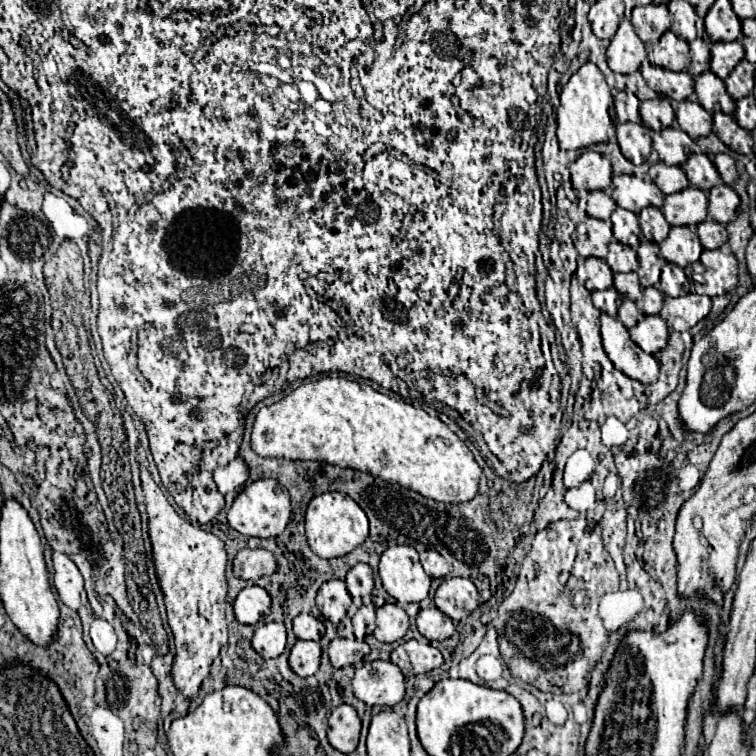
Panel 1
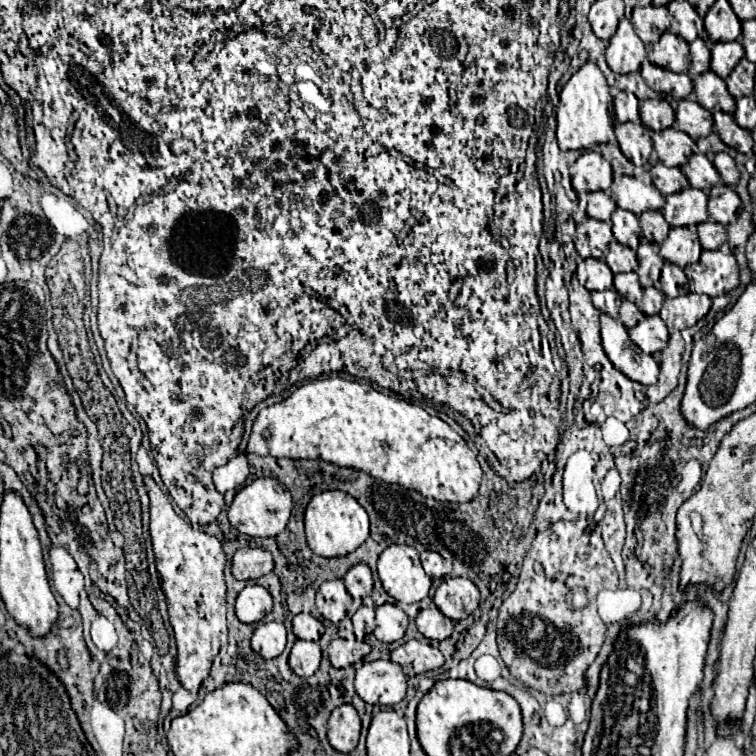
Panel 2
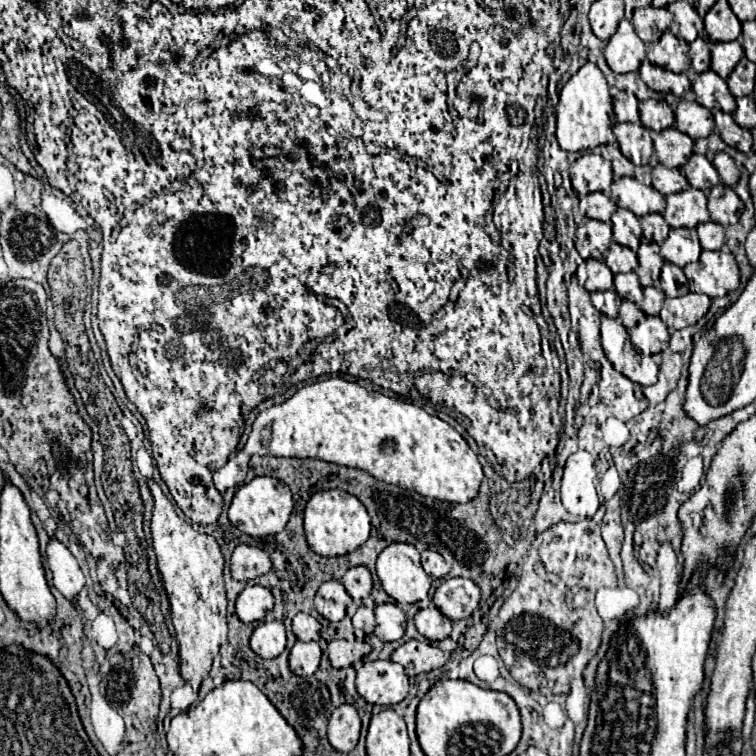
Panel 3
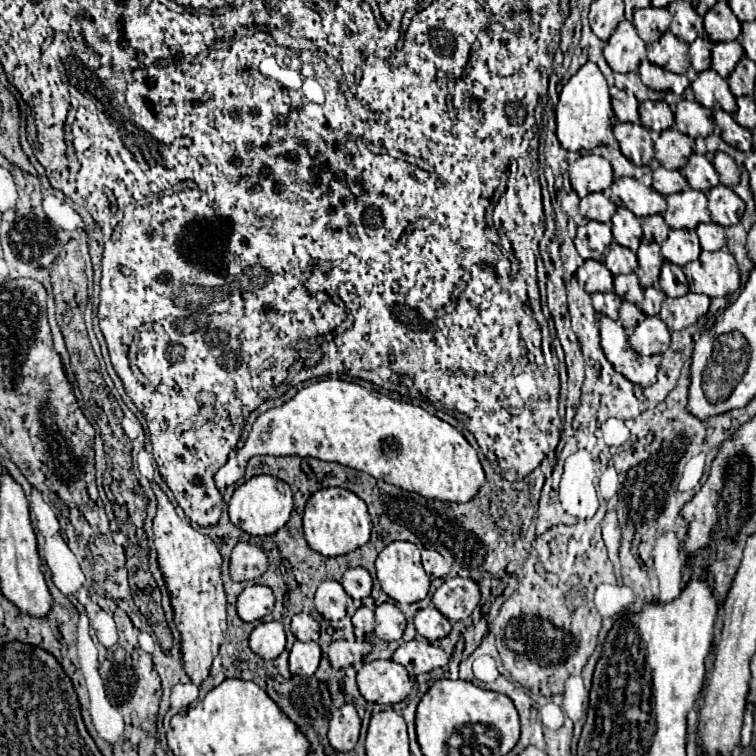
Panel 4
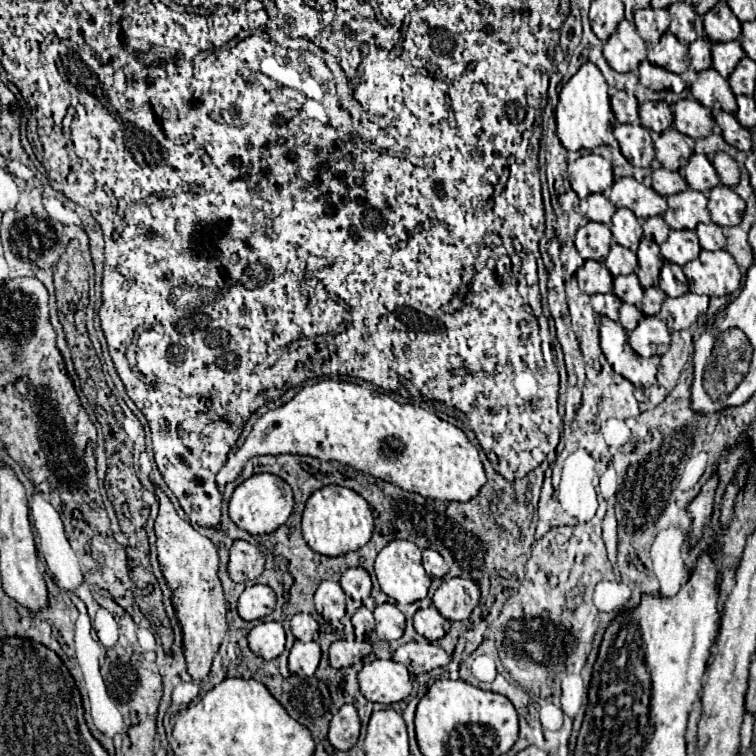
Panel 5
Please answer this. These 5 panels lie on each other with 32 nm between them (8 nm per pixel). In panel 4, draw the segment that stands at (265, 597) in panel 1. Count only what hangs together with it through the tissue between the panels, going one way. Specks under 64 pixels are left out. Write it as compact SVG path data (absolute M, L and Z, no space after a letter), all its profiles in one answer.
M246 586L238 596L238 616L244 622L262 620L274 608L274 594L268 586Z

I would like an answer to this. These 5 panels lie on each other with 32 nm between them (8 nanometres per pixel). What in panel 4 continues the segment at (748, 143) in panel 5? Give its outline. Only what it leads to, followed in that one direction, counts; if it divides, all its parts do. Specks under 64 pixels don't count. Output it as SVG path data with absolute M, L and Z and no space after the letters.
M714 110L714 120L716 120L716 126L720 128L722 132L722 138L724 142L728 142L730 146L742 150L742 152L750 152L752 148L752 136L750 136L750 130L740 126L732 114L724 112L724 110Z

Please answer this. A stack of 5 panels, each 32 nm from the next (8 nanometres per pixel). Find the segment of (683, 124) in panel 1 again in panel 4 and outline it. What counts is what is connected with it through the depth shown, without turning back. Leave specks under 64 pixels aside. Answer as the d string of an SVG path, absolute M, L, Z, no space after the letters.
M680 100L674 110L674 128L690 138L706 138L714 130L712 110L696 100Z

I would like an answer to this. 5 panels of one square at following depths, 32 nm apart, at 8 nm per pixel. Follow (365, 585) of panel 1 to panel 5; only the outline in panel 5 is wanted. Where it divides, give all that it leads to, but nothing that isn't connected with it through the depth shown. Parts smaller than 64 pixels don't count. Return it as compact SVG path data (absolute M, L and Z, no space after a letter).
M348 568L340 578L340 586L346 594L348 608L352 608L356 604L358 609L362 605L362 600L366 600L370 596L370 590L372 590L370 574L364 568Z

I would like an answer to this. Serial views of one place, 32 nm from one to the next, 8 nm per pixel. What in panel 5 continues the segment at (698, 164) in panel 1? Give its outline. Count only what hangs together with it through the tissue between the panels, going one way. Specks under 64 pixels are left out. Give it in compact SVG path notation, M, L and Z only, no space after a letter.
M692 154L686 168L684 178L692 190L708 194L714 186L720 184L720 178L712 166L712 162L704 154Z

